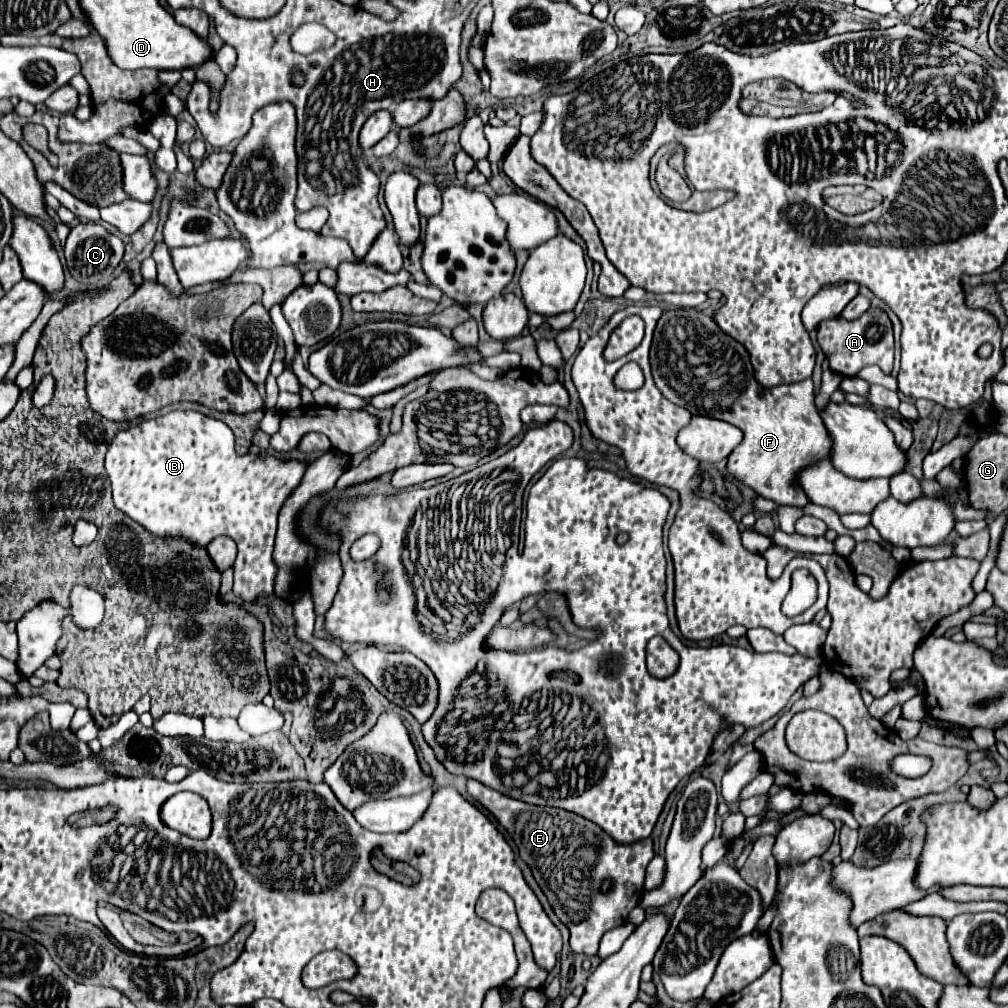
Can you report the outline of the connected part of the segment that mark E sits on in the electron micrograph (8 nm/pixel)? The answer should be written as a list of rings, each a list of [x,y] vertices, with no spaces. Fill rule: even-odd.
[[[475,780],[467,782],[467,790],[505,826],[515,840],[519,856],[529,864],[553,912],[569,928],[571,950],[595,956],[601,936],[627,922],[629,912],[639,904],[645,868],[655,856],[651,838],[617,844],[597,824],[573,812],[549,806],[531,806],[503,796],[501,792]]]

